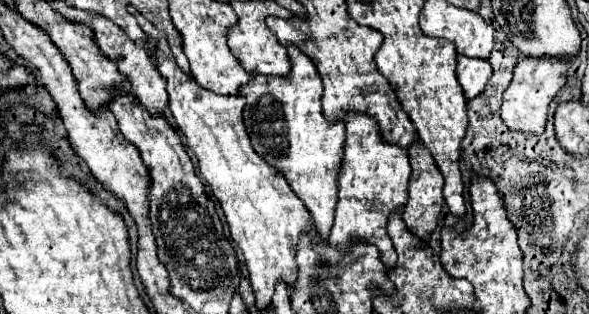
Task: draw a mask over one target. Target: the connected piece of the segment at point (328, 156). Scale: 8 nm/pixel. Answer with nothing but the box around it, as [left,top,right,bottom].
[240,44,346,238]

